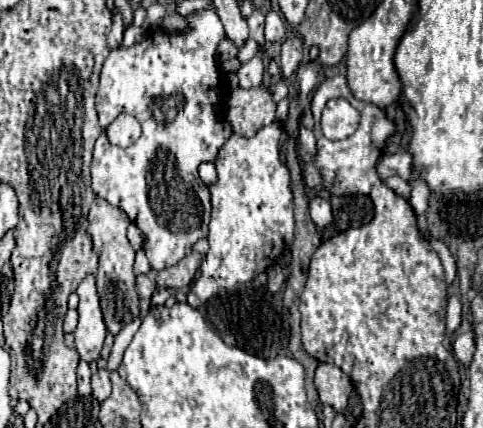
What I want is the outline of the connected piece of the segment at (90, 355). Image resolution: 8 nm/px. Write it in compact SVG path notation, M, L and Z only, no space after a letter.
M87 276L79 288L79 324L75 328L75 350L81 360L85 362L97 362L105 336L107 326L103 322L103 312L99 308L99 296L95 290L95 278Z

